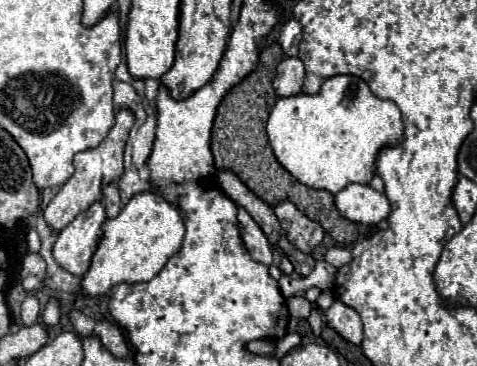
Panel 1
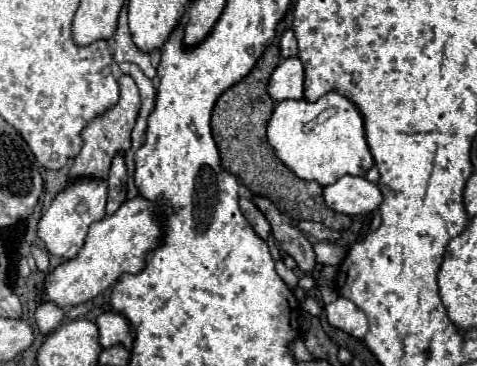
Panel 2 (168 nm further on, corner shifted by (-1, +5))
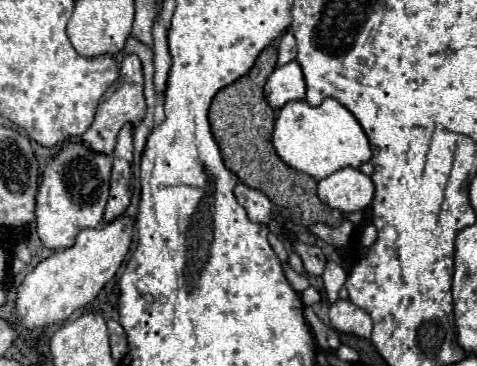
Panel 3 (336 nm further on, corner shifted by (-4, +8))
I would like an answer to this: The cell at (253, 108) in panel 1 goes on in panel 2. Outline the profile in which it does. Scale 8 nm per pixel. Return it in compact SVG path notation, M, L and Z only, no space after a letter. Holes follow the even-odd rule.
M277 45L267 47L253 71L241 83L233 85L217 99L211 115L211 129L221 153L221 165L225 167L225 171L233 173L237 181L245 185L253 195L271 199L277 205L277 209L289 215L293 221L319 221L325 223L329 229L343 231L351 225L351 219L347 215L331 211L323 201L323 187L315 181L299 179L275 157L273 147L267 143L265 129L273 113L273 101L267 93L267 81L279 61L281 55Z

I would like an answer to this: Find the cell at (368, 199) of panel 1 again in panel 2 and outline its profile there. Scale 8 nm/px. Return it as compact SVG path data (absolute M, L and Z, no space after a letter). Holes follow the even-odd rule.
M343 175L333 185L323 187L323 197L329 209L343 215L371 213L383 201L383 195L375 183L353 175Z

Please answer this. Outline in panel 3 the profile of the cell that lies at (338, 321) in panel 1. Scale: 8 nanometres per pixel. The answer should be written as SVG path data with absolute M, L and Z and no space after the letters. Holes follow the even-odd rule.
M336 300L330 306L330 324L338 332L368 338L372 332L370 316L350 300Z

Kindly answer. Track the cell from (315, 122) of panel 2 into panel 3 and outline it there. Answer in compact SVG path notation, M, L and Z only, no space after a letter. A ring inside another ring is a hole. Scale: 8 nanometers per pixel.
M326 98L320 106L310 106L304 100L288 102L284 108L280 108L276 118L272 144L278 156L290 168L314 176L314 180L322 180L348 166L360 168L372 158L372 148L362 126L336 98Z

